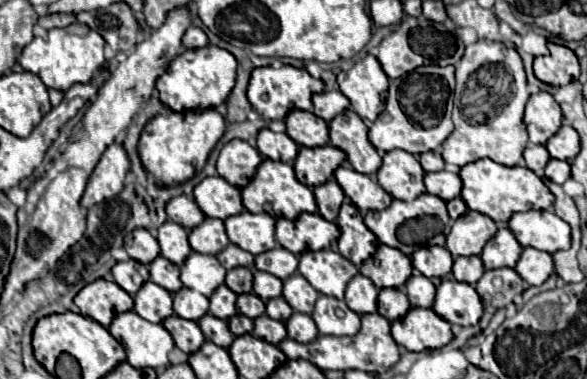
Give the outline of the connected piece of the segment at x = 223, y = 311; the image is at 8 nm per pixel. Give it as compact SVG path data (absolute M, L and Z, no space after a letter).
M221 284L211 296L209 296L209 312L221 320L231 318L231 314L235 314L235 298L237 294L233 290L229 290L225 284Z

